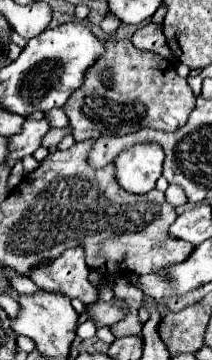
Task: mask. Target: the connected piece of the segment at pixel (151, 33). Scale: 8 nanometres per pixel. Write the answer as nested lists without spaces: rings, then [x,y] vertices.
[[[148,22],[144,28],[136,30],[132,34],[132,44],[136,48],[142,48],[142,50],[152,50],[152,52],[160,54],[162,58],[166,58],[168,62],[174,62],[174,56],[172,56],[168,44],[166,44],[162,26],[156,24],[156,22]]]

